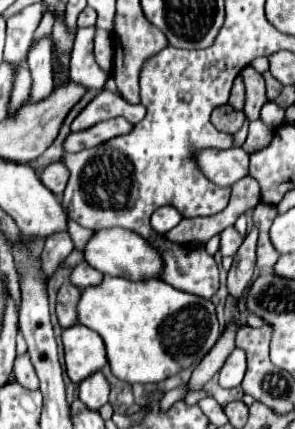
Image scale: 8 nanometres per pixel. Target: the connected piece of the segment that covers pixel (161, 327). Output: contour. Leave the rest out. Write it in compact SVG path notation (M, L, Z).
M103 275L99 285L81 291L81 299L77 303L77 321L101 335L113 375L127 383L159 383L175 375L179 369L193 365L195 359L207 355L219 337L215 305L203 297L179 291L161 279L133 283L129 279Z

